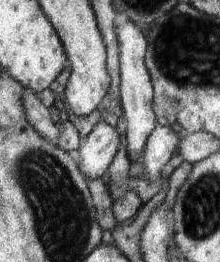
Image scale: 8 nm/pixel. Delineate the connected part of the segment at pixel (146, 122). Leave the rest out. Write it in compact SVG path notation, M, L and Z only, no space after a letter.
M132 20L116 26L115 29L119 50L121 108L128 122L128 126L126 126L127 158L131 163L142 163L148 136L152 134L152 130L156 128L157 124L153 110L153 86L145 66L147 42L142 31Z

